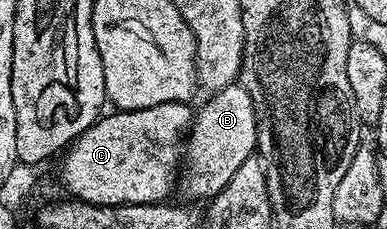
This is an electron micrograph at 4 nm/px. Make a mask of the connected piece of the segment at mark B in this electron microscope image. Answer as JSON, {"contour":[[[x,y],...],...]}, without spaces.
{"contour":[[[238,82],[231,84],[220,92],[211,93],[207,99],[201,108],[195,109],[194,123],[186,136],[186,167],[178,180],[179,191],[184,191],[192,202],[211,201],[213,196],[224,189],[226,182],[238,174],[238,166],[242,166],[242,162],[246,162],[246,158],[256,152],[256,104],[242,85]]]}

